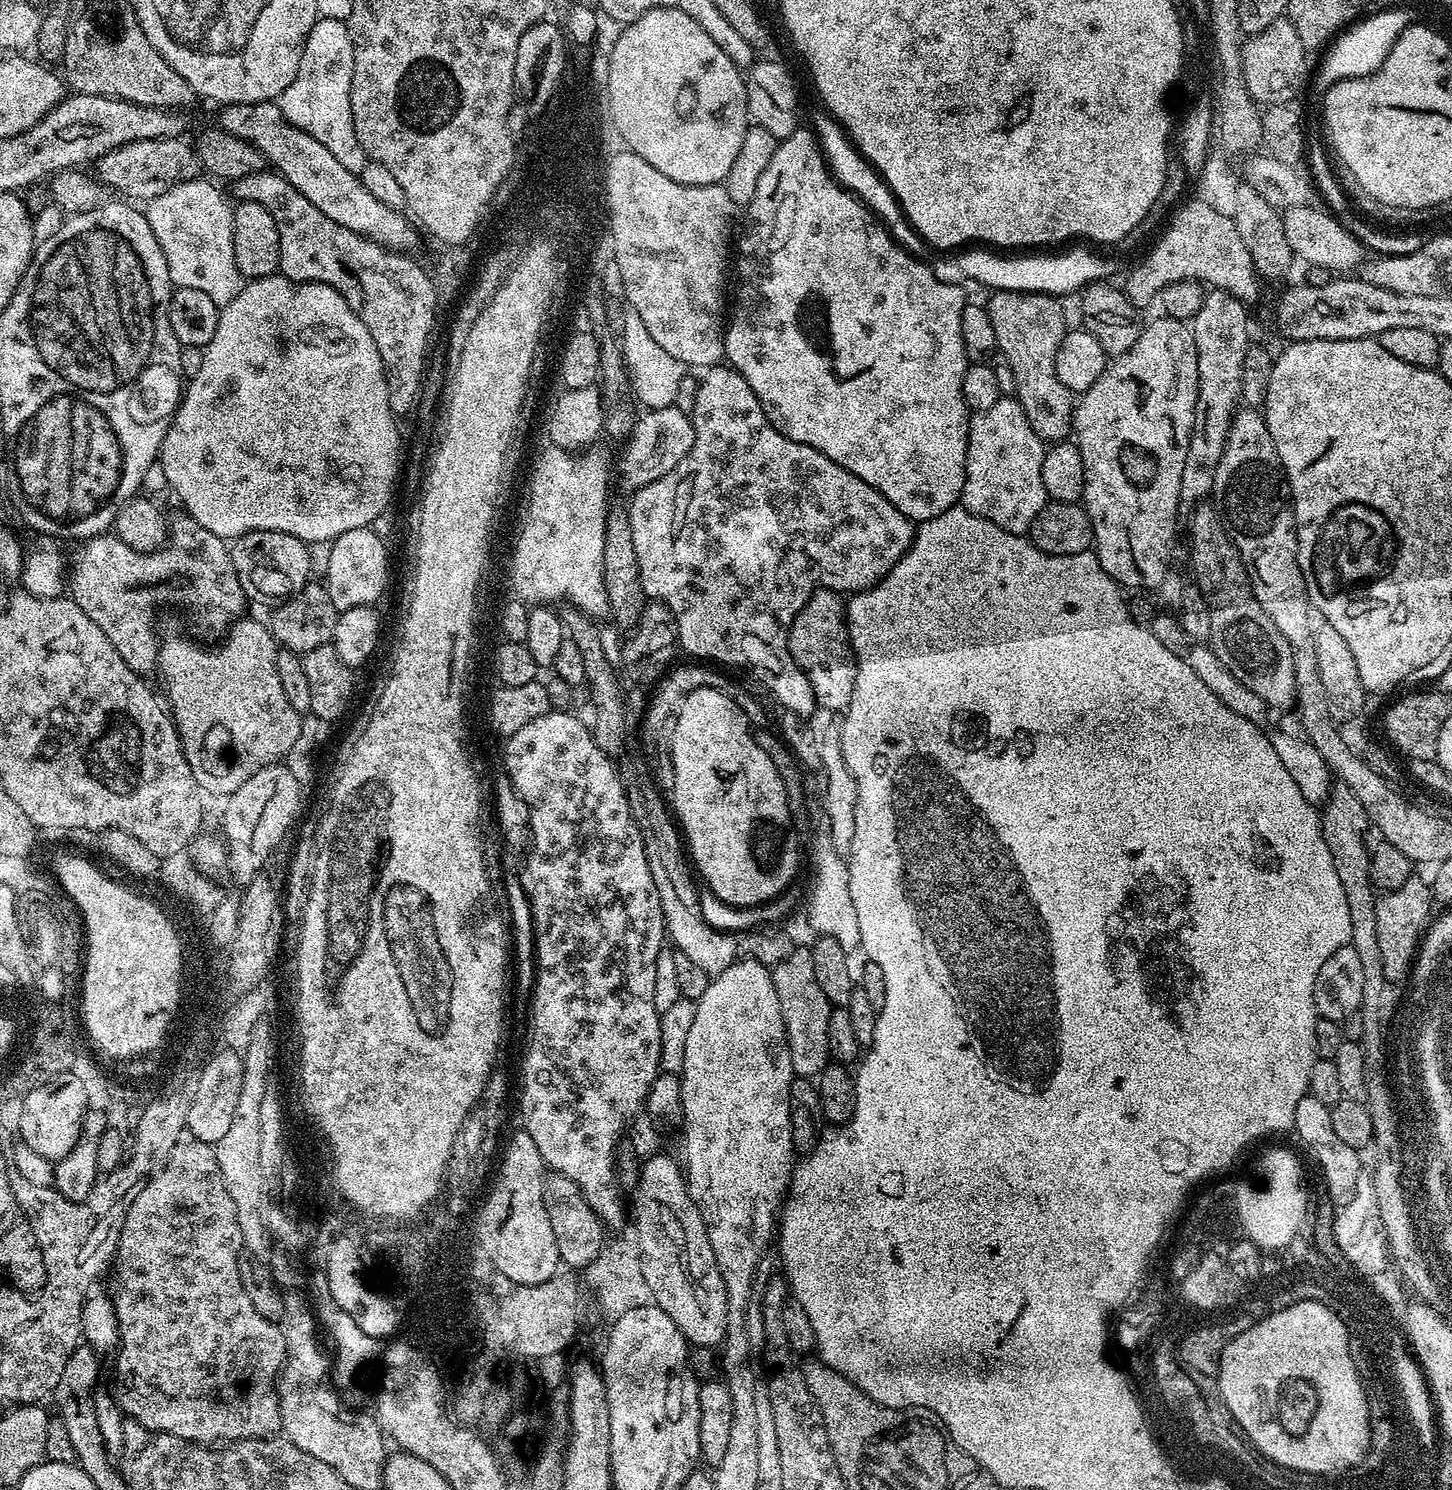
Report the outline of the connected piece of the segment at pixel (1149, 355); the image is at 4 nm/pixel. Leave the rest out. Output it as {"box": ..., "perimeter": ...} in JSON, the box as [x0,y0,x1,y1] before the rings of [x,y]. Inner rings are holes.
{"box":[1074,319,1198,590],"perimeter":[[[1159,319],[1141,327],[1138,342],[1134,342],[1134,346],[1126,350],[1126,354],[1115,357],[1105,367],[1098,382],[1094,382],[1094,386],[1090,386],[1090,390],[1079,397],[1074,408],[1074,442],[1082,454],[1084,467],[1082,507],[1092,523],[1094,555],[1100,560],[1104,572],[1125,589],[1132,588],[1128,590],[1156,588],[1168,572],[1168,559],[1172,556],[1172,543],[1176,540],[1176,512],[1181,511],[1182,466],[1186,466],[1186,450],[1190,446],[1190,434],[1194,430],[1194,406],[1198,402],[1198,350],[1194,346],[1191,327],[1182,320]]]}

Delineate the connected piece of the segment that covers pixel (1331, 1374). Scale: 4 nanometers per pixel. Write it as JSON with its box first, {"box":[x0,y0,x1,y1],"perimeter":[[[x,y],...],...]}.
{"box":[1223,1304,1369,1474],"perimeter":[[[1302,1304],[1292,1308],[1289,1312],[1281,1312],[1278,1316],[1273,1316],[1268,1323],[1260,1324],[1255,1331],[1248,1332],[1248,1335],[1241,1336],[1240,1340],[1228,1348],[1227,1356],[1224,1356],[1223,1387],[1224,1396],[1227,1396],[1228,1404],[1232,1405],[1232,1410],[1239,1416],[1241,1424],[1244,1424],[1248,1432],[1255,1437],[1257,1444],[1260,1444],[1260,1454],[1264,1455],[1268,1461],[1275,1456],[1273,1465],[1293,1468],[1299,1474],[1305,1474],[1309,1469],[1339,1468],[1340,1465],[1352,1463],[1363,1452],[1365,1440],[1367,1439],[1367,1420],[1365,1420],[1364,1400],[1369,1396],[1366,1393],[1366,1384],[1358,1384],[1352,1368],[1352,1359],[1348,1359],[1347,1353],[1350,1350],[1350,1341],[1340,1333],[1336,1325],[1335,1317],[1331,1312],[1327,1312],[1326,1306],[1322,1304]]]}

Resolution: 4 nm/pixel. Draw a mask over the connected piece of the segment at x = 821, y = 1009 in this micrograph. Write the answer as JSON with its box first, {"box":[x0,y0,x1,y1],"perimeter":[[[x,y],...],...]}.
{"box":[771,947,833,1078],"perimeter":[[[793,947],[790,958],[778,962],[771,969],[774,990],[778,994],[778,1006],[782,1010],[786,1038],[790,1046],[792,1071],[800,1078],[816,1078],[828,1067],[828,1039],[826,1026],[830,1024],[833,1006],[828,1003],[826,995],[814,976],[814,962],[807,947]]]}

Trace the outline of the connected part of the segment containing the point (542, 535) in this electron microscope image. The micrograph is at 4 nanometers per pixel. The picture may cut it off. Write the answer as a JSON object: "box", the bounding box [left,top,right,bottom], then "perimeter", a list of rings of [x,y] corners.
{"box":[510,449,610,618],"perimeter":[[[552,449],[551,453],[544,456],[543,463],[539,464],[537,473],[537,482],[532,486],[532,502],[531,515],[528,516],[528,524],[526,526],[519,525],[518,532],[520,537],[516,540],[516,548],[512,552],[512,561],[510,563],[510,584],[514,589],[515,595],[525,602],[531,602],[536,606],[556,606],[563,602],[565,605],[582,610],[588,616],[593,618],[607,617],[608,598],[606,594],[606,578],[602,576],[602,550],[606,546],[606,518],[610,511],[608,500],[608,468],[600,460],[592,460],[585,458],[584,460],[571,459],[564,453]]]}

